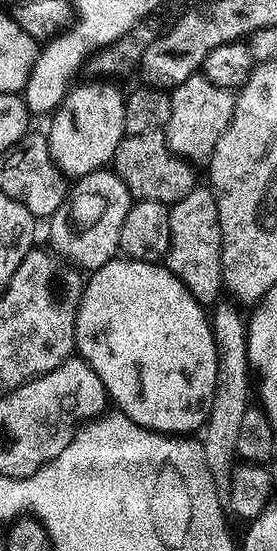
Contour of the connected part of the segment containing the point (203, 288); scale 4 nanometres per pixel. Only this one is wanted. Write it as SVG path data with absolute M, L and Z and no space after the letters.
M197 188L170 207L169 232L171 247L165 259L167 269L189 288L189 292L203 307L220 301L219 290L224 289L221 260L221 224L217 216L217 200L210 189Z

